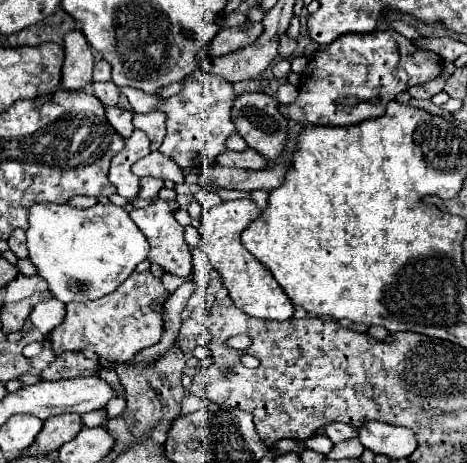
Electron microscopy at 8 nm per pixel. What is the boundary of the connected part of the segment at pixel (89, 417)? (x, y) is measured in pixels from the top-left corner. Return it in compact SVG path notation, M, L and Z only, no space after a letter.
M105 409L94 410L81 415L85 427L105 426L107 423Z

